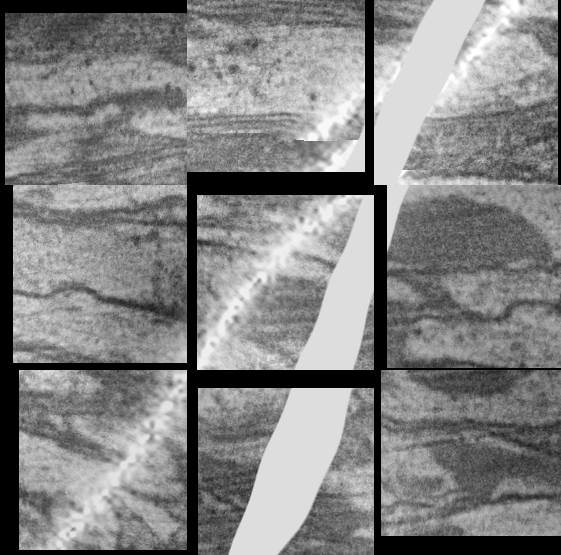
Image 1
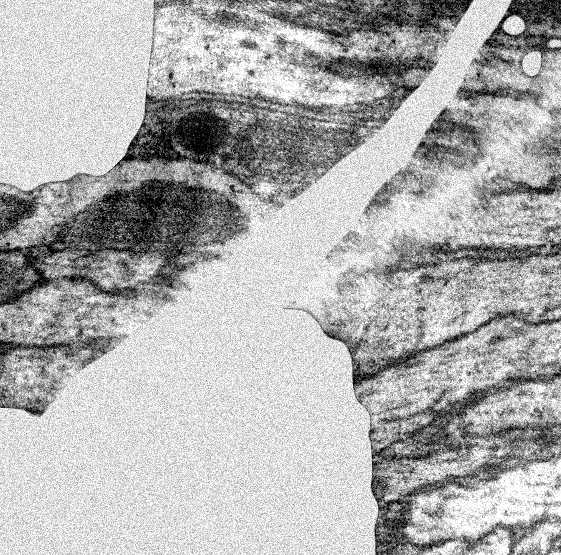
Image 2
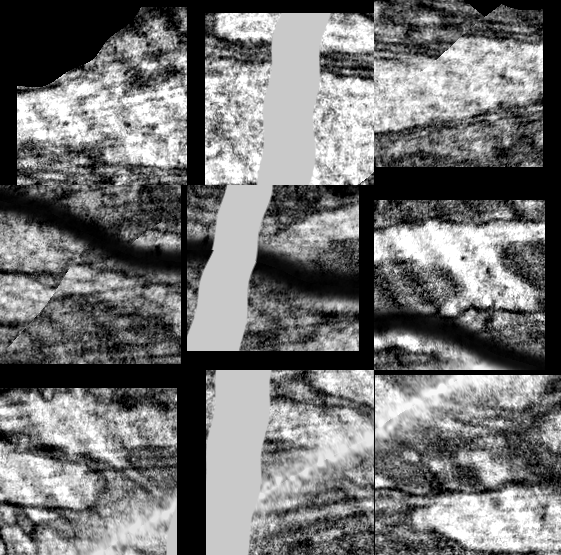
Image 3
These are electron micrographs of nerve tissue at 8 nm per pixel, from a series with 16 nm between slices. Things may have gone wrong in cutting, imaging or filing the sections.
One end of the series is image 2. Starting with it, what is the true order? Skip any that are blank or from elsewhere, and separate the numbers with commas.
2, 1, 3

